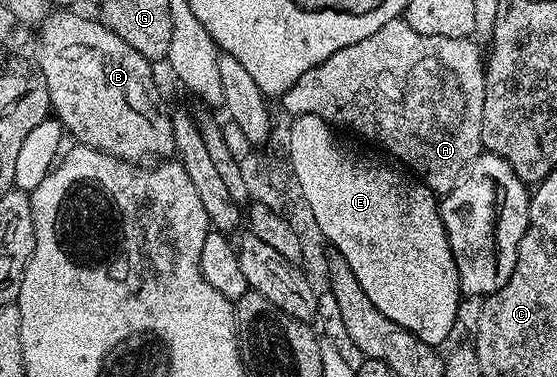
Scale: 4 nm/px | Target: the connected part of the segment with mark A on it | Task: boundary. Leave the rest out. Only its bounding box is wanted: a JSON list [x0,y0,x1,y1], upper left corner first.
[282,17,486,196]

